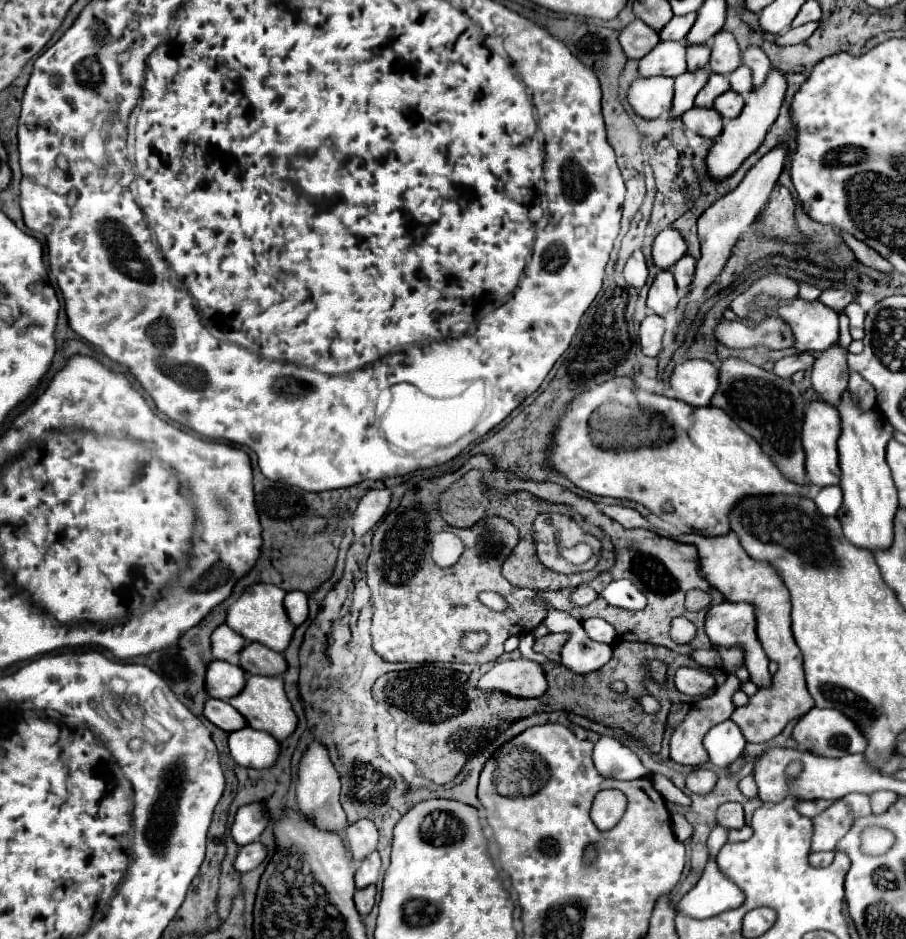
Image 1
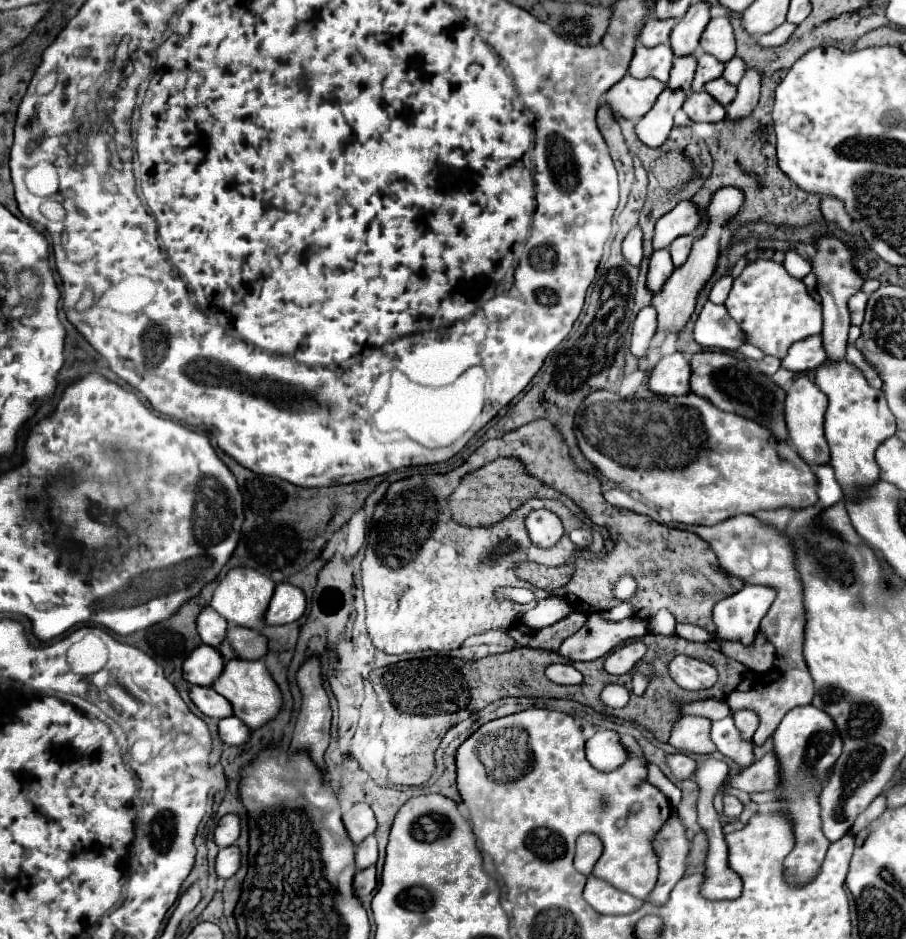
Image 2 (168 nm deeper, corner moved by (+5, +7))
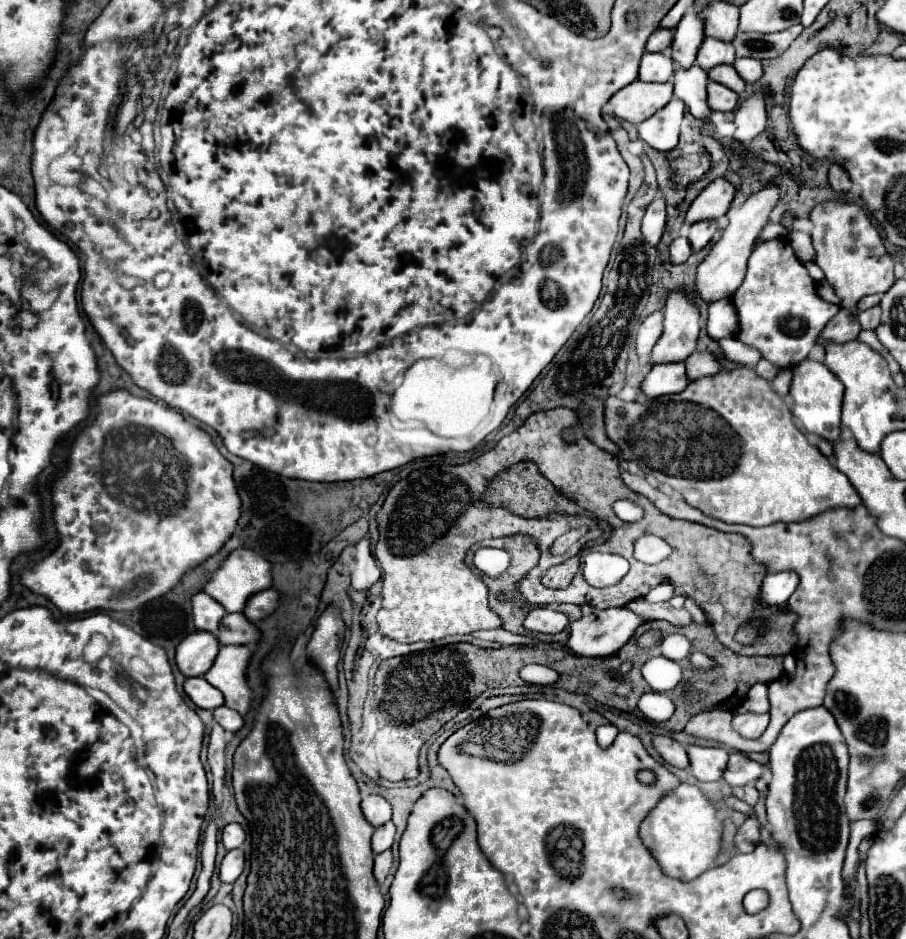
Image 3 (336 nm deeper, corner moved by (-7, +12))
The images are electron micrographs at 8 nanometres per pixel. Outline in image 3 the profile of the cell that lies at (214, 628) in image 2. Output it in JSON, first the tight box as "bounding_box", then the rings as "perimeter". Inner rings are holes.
{"bounding_box":[191,593,227,635],"perimeter":[[[195,593],[195,597],[191,597],[191,609],[193,609],[195,627],[201,631],[209,631],[213,635],[219,629],[219,621],[227,613],[221,605],[217,605],[213,597],[205,593]]]}

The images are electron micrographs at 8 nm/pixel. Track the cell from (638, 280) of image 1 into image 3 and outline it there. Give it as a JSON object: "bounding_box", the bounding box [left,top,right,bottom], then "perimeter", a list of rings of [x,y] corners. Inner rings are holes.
{"bounding_box":[643,197,667,245],"perimeter":[[[657,197],[655,201],[649,203],[647,207],[647,213],[643,217],[643,237],[647,243],[651,245],[657,245],[661,235],[663,235],[663,229],[665,229],[665,219],[667,219],[667,211],[665,211],[665,201],[663,197]]]}

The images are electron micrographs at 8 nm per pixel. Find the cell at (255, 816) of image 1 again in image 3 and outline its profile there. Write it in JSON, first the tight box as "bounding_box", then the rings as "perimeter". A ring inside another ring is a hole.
{"bounding_box":[221,823,245,851],"perimeter":[[[229,823],[229,825],[223,827],[223,831],[221,831],[221,843],[223,843],[223,847],[227,851],[241,847],[243,841],[245,841],[245,831],[241,829],[241,825]]]}

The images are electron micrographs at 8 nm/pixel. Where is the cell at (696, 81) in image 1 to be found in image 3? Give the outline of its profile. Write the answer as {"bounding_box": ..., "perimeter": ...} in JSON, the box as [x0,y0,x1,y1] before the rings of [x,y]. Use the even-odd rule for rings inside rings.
{"bounding_box":[639,101,683,151],"perimeter":[[[671,101],[653,117],[639,123],[639,137],[657,151],[671,151],[679,141],[679,125],[683,119],[683,101]]]}

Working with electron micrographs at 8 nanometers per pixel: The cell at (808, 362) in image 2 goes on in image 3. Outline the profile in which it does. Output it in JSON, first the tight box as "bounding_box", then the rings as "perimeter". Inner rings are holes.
{"bounding_box":[817,309,861,345],"perimeter":[[[839,309],[839,313],[825,325],[817,343],[823,345],[827,341],[835,341],[835,343],[853,341],[853,339],[857,339],[859,331],[861,331],[859,321],[847,309]]]}

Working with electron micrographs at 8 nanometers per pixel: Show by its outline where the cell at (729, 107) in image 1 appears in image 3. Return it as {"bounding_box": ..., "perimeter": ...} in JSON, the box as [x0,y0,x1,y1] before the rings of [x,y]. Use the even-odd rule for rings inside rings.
{"bounding_box":[707,65,745,95],"perimeter":[[[717,65],[715,69],[709,69],[707,75],[709,75],[711,81],[717,81],[717,83],[725,85],[739,95],[745,91],[745,81],[739,77],[739,73],[735,71],[733,65]]]}

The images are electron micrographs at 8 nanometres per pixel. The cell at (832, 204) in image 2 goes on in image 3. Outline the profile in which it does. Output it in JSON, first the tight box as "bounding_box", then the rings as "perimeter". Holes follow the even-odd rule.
{"bounding_box":[829,163,851,193],"perimeter":[[[831,163],[831,167],[829,167],[829,183],[835,191],[847,193],[851,189],[851,179],[849,179],[847,171],[837,163]]]}

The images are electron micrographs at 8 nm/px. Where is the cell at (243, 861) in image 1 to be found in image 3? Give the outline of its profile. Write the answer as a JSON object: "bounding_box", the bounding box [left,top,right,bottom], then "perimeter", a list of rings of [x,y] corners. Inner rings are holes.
{"bounding_box":[219,849,245,883],"perimeter":[[[241,849],[227,851],[227,855],[223,857],[221,867],[219,867],[221,883],[233,883],[243,873],[243,865],[245,865],[245,857],[243,857]]]}

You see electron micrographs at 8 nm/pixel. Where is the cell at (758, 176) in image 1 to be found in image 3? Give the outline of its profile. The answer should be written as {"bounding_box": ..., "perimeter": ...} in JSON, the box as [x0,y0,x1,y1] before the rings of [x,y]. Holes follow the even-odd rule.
{"bounding_box":[651,289,701,365],"perimeter":[[[681,289],[669,295],[663,307],[663,317],[663,335],[651,351],[651,365],[685,361],[695,351],[697,335],[701,329],[699,311]]]}

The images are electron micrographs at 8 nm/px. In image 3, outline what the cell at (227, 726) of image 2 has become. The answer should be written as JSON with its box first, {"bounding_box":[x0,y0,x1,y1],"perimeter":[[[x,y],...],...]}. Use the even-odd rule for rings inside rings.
{"bounding_box":[213,705,243,733],"perimeter":[[[225,705],[213,709],[213,719],[215,719],[225,731],[231,731],[231,733],[243,727],[241,715],[239,715],[235,709],[227,709]]]}

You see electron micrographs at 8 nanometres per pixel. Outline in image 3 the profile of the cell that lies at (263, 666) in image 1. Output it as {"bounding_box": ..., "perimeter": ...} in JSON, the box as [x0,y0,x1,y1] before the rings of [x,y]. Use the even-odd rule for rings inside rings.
{"bounding_box":[217,613,261,645],"perimeter":[[[227,613],[219,623],[217,641],[219,645],[247,645],[257,643],[261,637],[259,629],[251,625],[241,613]]]}

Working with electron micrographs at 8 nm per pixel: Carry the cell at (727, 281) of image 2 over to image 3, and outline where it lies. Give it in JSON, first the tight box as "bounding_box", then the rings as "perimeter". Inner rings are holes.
{"bounding_box":[695,183,779,303],"perimeter":[[[769,183],[765,185],[761,191],[753,193],[741,207],[733,207],[727,213],[727,227],[719,231],[719,235],[713,241],[713,247],[709,251],[709,255],[699,263],[697,267],[697,275],[695,275],[695,293],[699,299],[713,303],[719,299],[727,299],[735,293],[735,289],[741,285],[743,277],[745,277],[745,269],[747,269],[747,259],[753,251],[753,243],[759,237],[761,229],[767,225],[769,215],[773,211],[773,207],[779,201],[779,187]]]}

